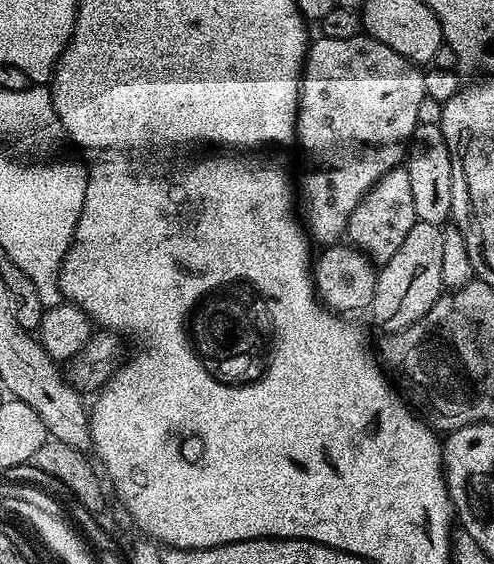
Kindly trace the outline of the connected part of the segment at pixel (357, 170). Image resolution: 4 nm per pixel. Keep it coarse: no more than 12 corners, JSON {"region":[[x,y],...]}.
{"region":[[318,37],[297,96],[299,210],[340,243],[406,161],[418,63]]}

